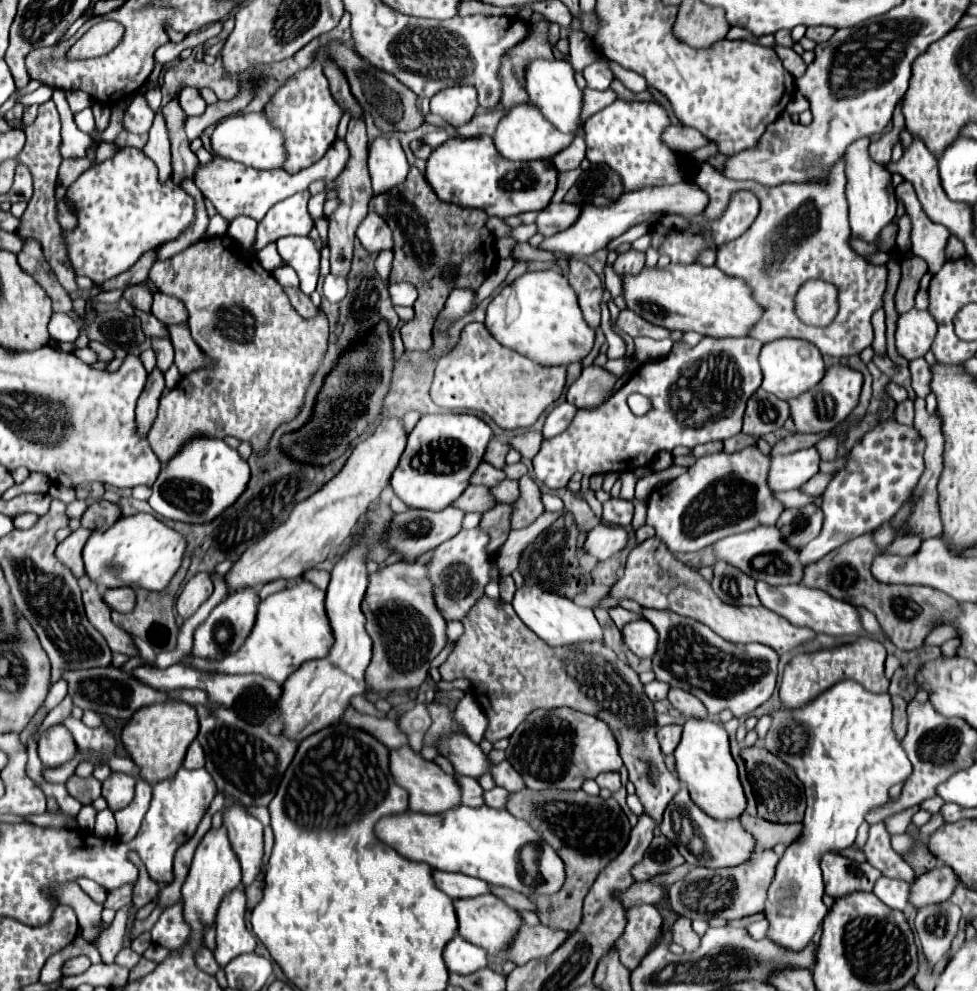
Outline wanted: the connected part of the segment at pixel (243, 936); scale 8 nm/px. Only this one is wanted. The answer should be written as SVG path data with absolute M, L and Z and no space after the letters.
M236 888L230 894L226 894L220 902L220 908L216 912L216 950L214 958L220 962L220 968L224 968L232 958L254 952L256 938L252 932L248 932L244 922L244 910L246 910L246 894Z

